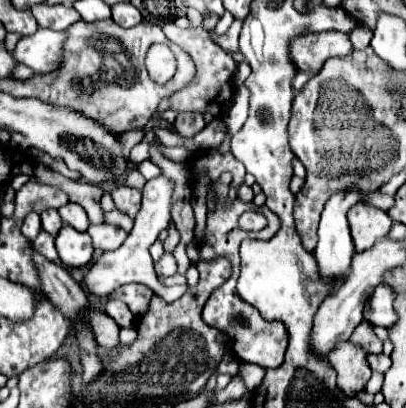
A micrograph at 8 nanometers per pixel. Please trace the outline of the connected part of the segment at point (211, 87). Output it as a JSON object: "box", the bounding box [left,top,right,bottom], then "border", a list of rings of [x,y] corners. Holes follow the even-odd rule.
{"box":[162,22,236,116],"border":[[[167,22],[162,30],[171,42],[176,43],[179,47],[187,50],[194,64],[196,64],[196,76],[192,81],[180,91],[170,96],[170,108],[184,112],[184,110],[198,110],[198,112],[212,112],[214,116],[222,116],[232,100],[234,88],[228,84],[228,80],[236,72],[236,62],[232,60],[230,54],[226,54],[212,38],[208,38],[208,30],[204,28],[181,29],[173,22]],[[226,62],[226,64],[224,64]]]}

